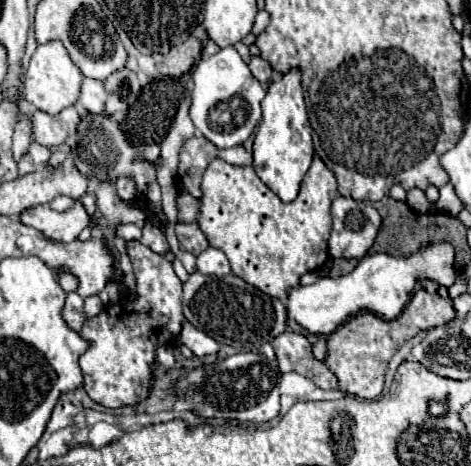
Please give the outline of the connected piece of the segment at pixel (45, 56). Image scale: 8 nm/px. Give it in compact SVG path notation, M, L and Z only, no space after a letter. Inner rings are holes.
M37 45L37 49L29 61L27 73L25 73L23 97L29 103L33 103L39 111L55 115L77 103L77 97L81 91L81 81L83 81L83 75L77 69L77 65L71 61L71 57L63 45Z

